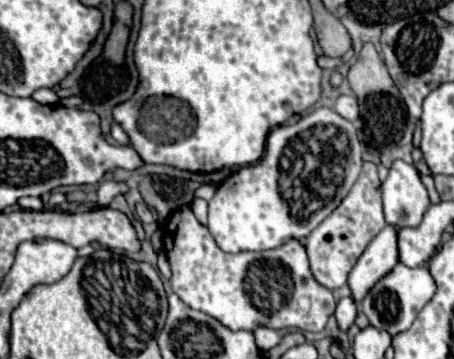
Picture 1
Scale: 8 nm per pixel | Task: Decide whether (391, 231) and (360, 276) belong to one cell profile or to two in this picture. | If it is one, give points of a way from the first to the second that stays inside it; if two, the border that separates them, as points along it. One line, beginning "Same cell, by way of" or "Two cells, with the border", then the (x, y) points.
Same cell, by way of (368, 270)

